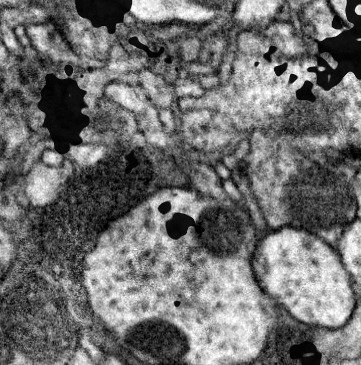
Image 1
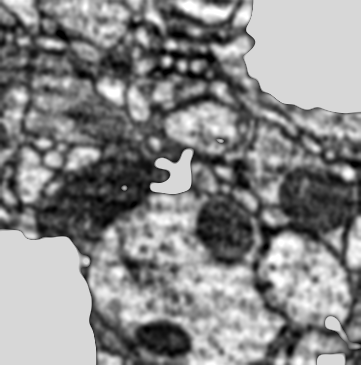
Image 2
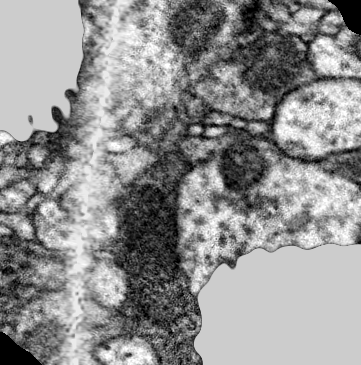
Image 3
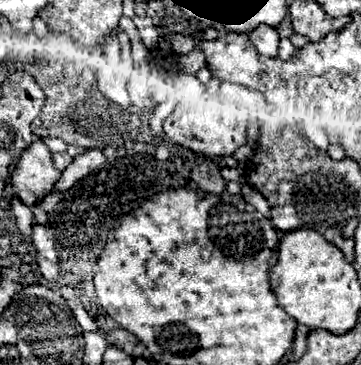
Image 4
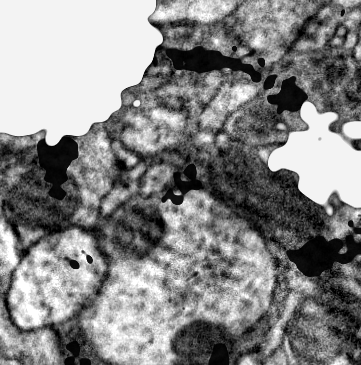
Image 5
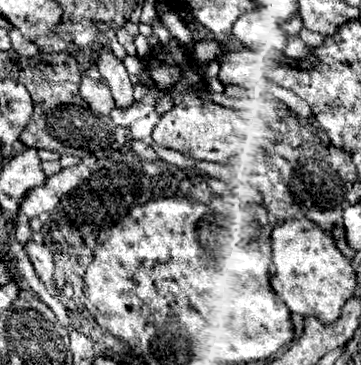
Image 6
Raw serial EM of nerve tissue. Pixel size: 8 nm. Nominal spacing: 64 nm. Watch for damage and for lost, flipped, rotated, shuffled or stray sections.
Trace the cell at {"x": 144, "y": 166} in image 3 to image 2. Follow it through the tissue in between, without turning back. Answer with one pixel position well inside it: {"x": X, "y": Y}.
{"x": 142, "y": 112}

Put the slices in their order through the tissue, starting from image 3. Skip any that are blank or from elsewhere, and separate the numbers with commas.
3, 1, 5, 2, 4, 6

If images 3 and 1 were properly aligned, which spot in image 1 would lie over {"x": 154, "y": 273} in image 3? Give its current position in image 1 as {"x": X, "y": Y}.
{"x": 79, "y": 216}

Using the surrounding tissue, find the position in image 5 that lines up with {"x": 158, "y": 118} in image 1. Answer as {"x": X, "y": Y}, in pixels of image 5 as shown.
{"x": 202, "y": 118}

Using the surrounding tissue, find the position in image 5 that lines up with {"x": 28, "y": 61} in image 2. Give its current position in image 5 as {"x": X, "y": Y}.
{"x": 332, "y": 61}

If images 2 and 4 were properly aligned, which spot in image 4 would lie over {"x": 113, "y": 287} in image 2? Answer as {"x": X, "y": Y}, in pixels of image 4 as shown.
{"x": 122, "y": 288}

